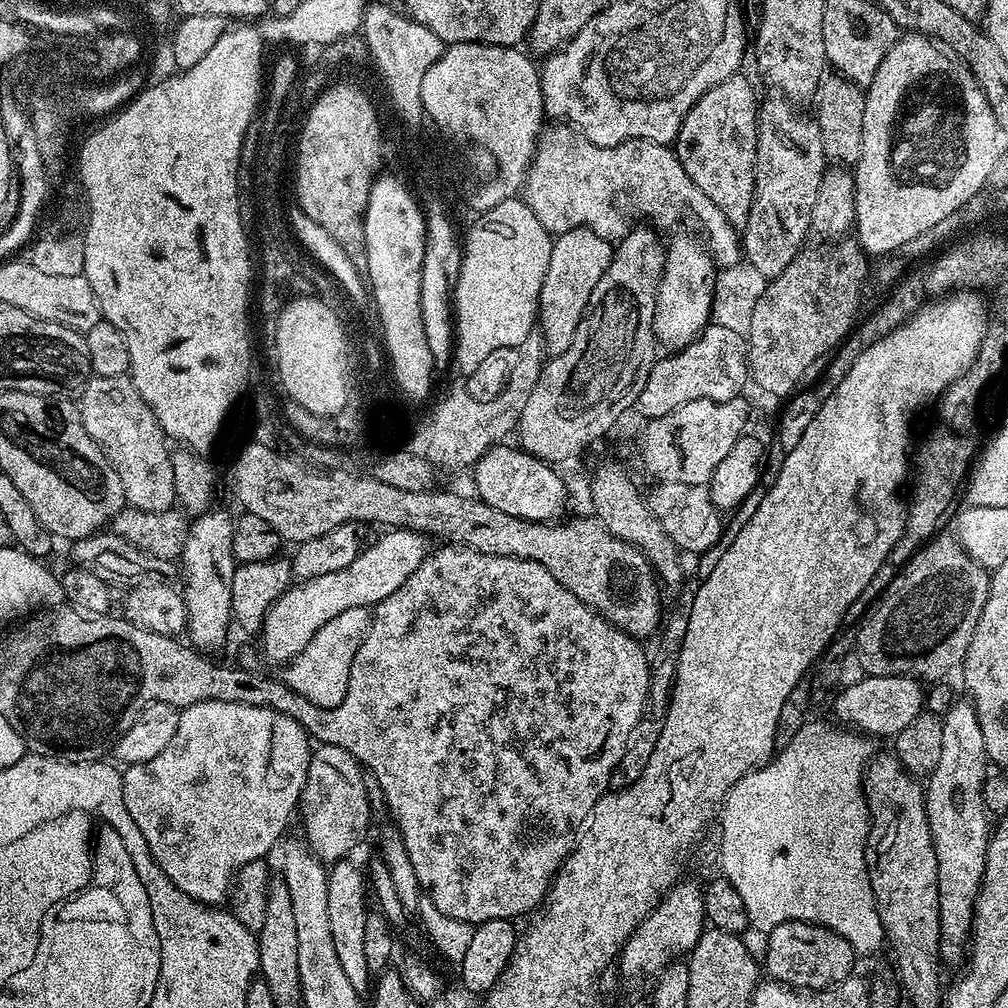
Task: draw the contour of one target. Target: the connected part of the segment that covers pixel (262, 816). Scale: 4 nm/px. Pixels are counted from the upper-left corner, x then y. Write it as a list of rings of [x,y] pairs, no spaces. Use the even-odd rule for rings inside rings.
[[[207,700],[191,704],[189,708],[183,709],[178,718],[178,728],[174,730],[174,738],[170,738],[170,746],[162,750],[162,754],[150,758],[150,762],[141,764],[129,764],[123,769],[124,777],[124,801],[130,818],[142,830],[142,838],[146,838],[146,846],[150,854],[158,862],[158,866],[170,878],[170,882],[182,894],[194,898],[205,906],[220,906],[229,899],[234,887],[236,873],[242,866],[246,866],[255,860],[264,860],[267,852],[281,843],[280,835],[288,828],[288,819],[297,811],[301,800],[301,792],[307,781],[308,763],[310,757],[310,737],[304,731],[304,727],[296,722],[294,718],[279,712],[274,708],[263,708],[253,704],[235,704],[225,700]]]

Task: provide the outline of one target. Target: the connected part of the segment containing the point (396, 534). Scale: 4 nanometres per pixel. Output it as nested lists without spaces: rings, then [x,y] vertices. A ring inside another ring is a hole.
[[[397,528],[385,531],[385,536],[380,536],[372,545],[365,547],[354,558],[354,562],[347,564],[342,570],[337,572],[327,572],[321,576],[315,576],[303,582],[293,583],[287,587],[283,593],[273,602],[265,614],[264,625],[258,633],[259,651],[266,661],[273,660],[279,666],[287,665],[296,655],[303,650],[306,642],[321,626],[325,625],[330,618],[334,618],[344,608],[366,608],[380,604],[388,598],[394,590],[400,588],[402,582],[406,580],[418,568],[425,556],[430,551],[425,537],[419,532],[414,532],[410,528]]]

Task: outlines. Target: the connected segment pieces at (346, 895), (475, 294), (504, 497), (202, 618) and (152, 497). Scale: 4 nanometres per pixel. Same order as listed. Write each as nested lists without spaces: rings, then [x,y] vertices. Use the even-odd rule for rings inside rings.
[[[352,858],[340,859],[328,868],[326,914],[330,914],[330,934],[334,938],[334,951],[338,953],[338,962],[346,974],[346,979],[350,982],[350,986],[354,986],[354,990],[361,994],[369,991],[374,980],[374,974],[367,968],[363,941],[366,920],[370,915],[369,892],[361,865],[359,868]]]
[[[520,198],[498,202],[473,220],[476,221],[469,226],[468,233],[465,236],[463,233],[460,273],[454,276],[454,364],[464,374],[474,370],[486,354],[503,347],[519,349],[526,341],[538,320],[540,291],[546,278],[546,266],[550,266],[554,239],[553,233],[547,232],[542,222],[538,222],[531,206]]]
[[[504,442],[497,443],[475,461],[475,495],[494,506],[494,510],[502,510],[502,514],[510,514],[514,518],[537,522],[559,521],[565,515],[564,503],[568,500],[563,478],[552,469],[555,467],[549,461],[530,456],[519,446],[507,448],[506,445]]]
[[[213,506],[189,523],[186,546],[179,556],[178,564],[184,567],[182,595],[187,616],[186,635],[200,650],[223,649],[230,635],[228,624],[232,620],[232,579],[238,567],[234,554],[235,529],[234,516],[224,508]]]
[[[125,374],[114,378],[92,376],[78,394],[78,407],[80,421],[86,434],[92,439],[93,445],[103,453],[108,463],[114,466],[124,487],[125,501],[131,507],[147,512],[165,512],[174,507],[176,504],[174,466],[172,465],[172,452],[170,447],[168,448],[169,441],[166,439],[164,431],[160,429],[158,418],[154,418],[154,410],[150,410],[150,406],[146,406],[146,402],[142,398],[142,394],[138,394],[131,375]]]

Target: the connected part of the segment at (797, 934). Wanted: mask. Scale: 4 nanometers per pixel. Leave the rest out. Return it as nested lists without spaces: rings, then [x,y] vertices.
[[[786,920],[774,926],[766,934],[768,957],[762,964],[768,967],[767,975],[771,979],[801,990],[828,988],[853,975],[852,968],[858,960],[858,954],[850,942],[823,924],[812,924],[809,920]]]

